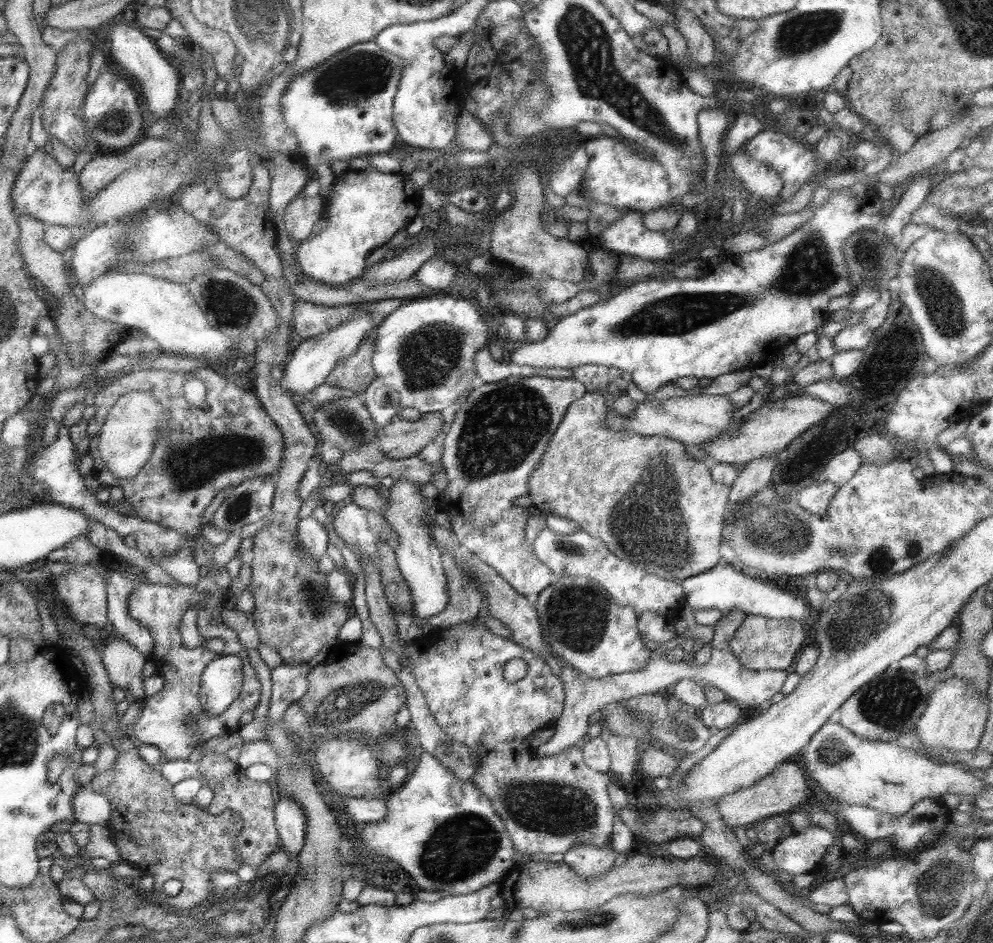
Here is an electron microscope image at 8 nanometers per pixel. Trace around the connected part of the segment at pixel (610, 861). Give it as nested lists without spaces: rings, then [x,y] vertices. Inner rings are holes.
[[[575,845],[562,854],[562,861],[579,877],[595,878],[614,864],[616,852],[595,848],[593,845]]]

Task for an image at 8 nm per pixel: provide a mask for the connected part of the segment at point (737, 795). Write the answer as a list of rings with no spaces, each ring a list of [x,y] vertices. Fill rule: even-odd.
[[[791,762],[778,764],[768,775],[762,776],[753,784],[719,797],[716,800],[717,812],[727,826],[733,828],[739,825],[747,828],[773,814],[787,814],[787,810],[797,804],[806,804],[807,786],[809,782],[803,768]]]

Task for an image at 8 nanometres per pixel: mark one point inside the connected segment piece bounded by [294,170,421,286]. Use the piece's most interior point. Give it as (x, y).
(366, 208)

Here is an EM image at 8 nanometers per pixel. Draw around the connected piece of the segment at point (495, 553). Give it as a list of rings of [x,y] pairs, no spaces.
[[[507,376],[492,383],[476,383],[461,400],[451,423],[445,427],[438,466],[445,474],[445,491],[438,494],[435,505],[447,520],[456,540],[483,564],[491,568],[515,592],[523,597],[538,595],[555,578],[544,564],[533,556],[532,547],[525,543],[523,527],[526,508],[513,504],[515,498],[526,496],[528,478],[547,448],[551,435],[563,418],[567,407],[586,393],[586,388],[575,379],[552,379],[542,376]]]

